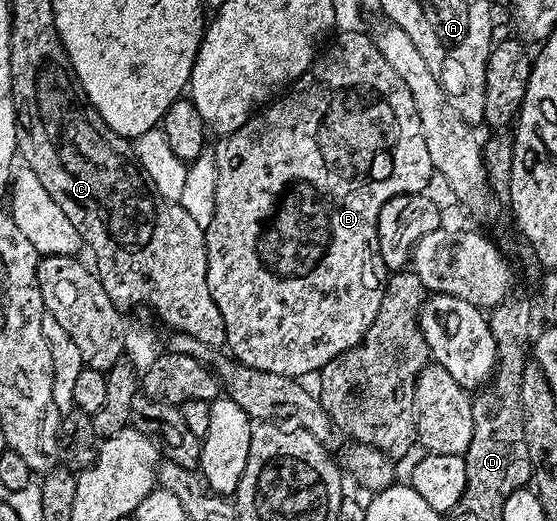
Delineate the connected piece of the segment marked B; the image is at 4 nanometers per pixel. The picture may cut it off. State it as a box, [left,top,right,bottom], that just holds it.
[205,31,435,379]

